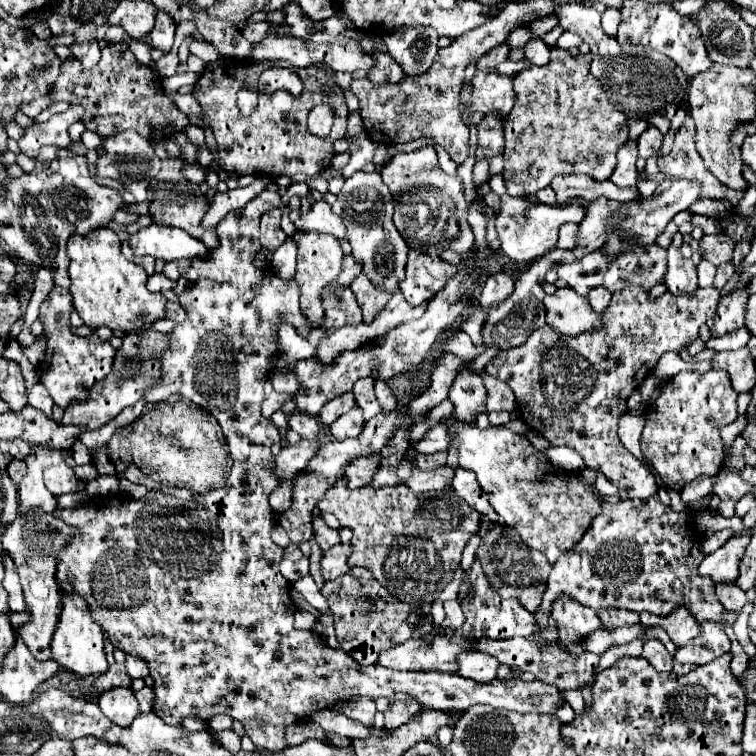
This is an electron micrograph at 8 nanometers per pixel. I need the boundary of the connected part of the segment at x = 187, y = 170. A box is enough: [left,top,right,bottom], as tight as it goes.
[182,162,206,184]

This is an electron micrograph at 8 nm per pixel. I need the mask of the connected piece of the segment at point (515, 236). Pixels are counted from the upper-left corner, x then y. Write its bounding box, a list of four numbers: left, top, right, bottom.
[496,192,586,262]

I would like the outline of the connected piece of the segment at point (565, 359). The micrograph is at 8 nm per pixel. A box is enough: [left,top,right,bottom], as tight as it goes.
[486,286,720,498]

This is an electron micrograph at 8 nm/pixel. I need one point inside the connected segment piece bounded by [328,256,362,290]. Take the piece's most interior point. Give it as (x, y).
(350, 268)

